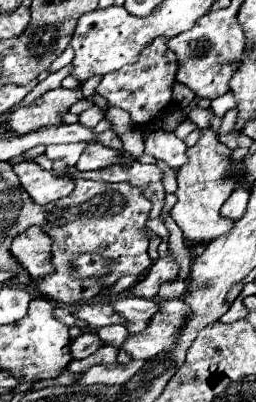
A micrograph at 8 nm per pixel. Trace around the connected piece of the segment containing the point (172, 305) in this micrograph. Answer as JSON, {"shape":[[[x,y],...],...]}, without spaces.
{"shape":[[[181,298],[159,300],[159,312],[147,324],[147,330],[139,334],[129,334],[119,350],[127,352],[131,358],[155,358],[159,352],[167,350],[175,342],[175,334],[187,318],[189,308]]]}

